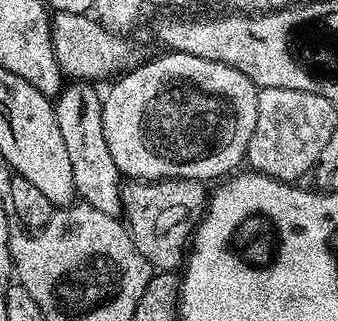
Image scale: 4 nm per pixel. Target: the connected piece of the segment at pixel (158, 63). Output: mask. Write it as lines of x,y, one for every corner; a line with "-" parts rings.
175,52
162,54
161,58
149,57
142,65
117,77
108,94
106,90
103,95
102,132
106,132
114,164
125,179
146,182
157,182
160,178
220,180
231,175
247,156
247,145
258,119
258,87
238,68
218,60

